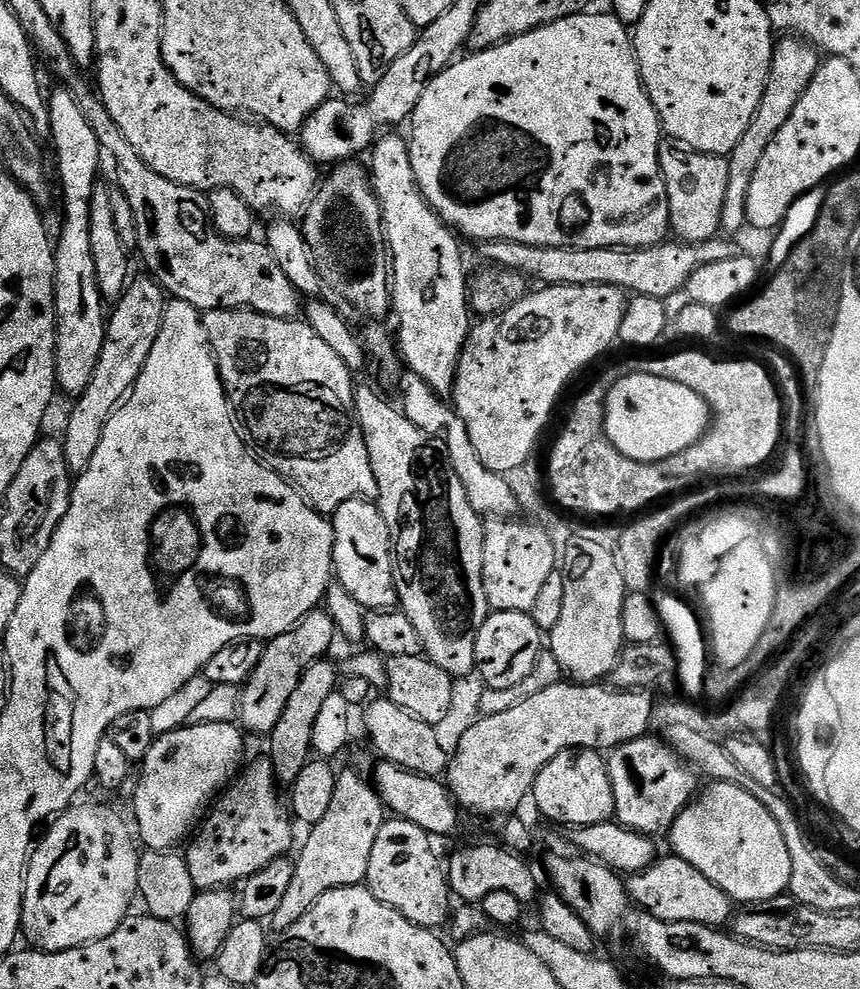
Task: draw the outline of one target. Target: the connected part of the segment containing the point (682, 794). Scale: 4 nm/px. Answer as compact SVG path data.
M646 735L641 740L626 742L611 749L606 759L610 786L614 790L615 819L643 836L660 838L663 832L671 833L678 814L692 803L698 780L692 768L667 743L652 739Z

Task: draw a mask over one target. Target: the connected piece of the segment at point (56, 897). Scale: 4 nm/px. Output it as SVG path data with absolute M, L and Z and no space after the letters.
M69 807L51 821L52 829L45 834L41 844L39 841L35 845L26 864L22 932L25 937L28 935L32 943L29 945L43 953L80 948L114 934L114 930L118 930L120 923L130 914L131 908L128 907L132 899L135 901L138 896L136 887L141 853L136 852L138 844L130 828L128 833L127 826L116 820L116 812L112 808L76 807Z

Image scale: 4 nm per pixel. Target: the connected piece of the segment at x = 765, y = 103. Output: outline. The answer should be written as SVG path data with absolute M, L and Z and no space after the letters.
M784 38L772 49L772 65L768 81L762 94L762 102L750 122L746 126L746 134L742 134L742 142L734 146L726 159L730 166L730 175L726 185L726 203L722 206L721 229L728 234L738 234L748 224L746 214L746 194L750 194L750 181L754 178L754 170L758 170L758 162L762 162L762 154L766 154L766 146L774 142L774 134L790 118L794 106L802 98L802 94L810 86L814 74L822 63L817 49L813 48L806 40L799 38Z

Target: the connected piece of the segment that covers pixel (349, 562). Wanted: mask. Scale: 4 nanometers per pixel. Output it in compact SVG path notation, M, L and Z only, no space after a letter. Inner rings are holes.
M371 500L342 502L338 510L331 513L334 530L334 558L332 566L335 579L369 613L392 610L397 607L396 583L392 566L394 553L392 536L388 533L386 518L382 518L379 507Z

